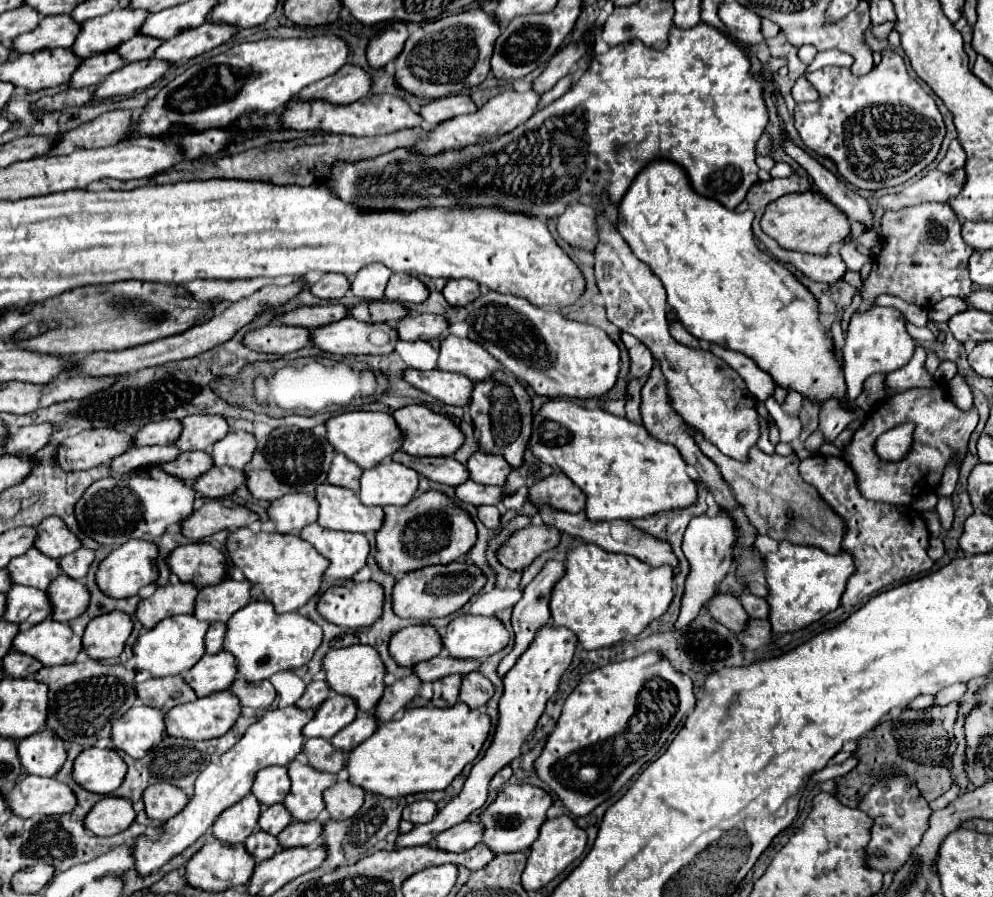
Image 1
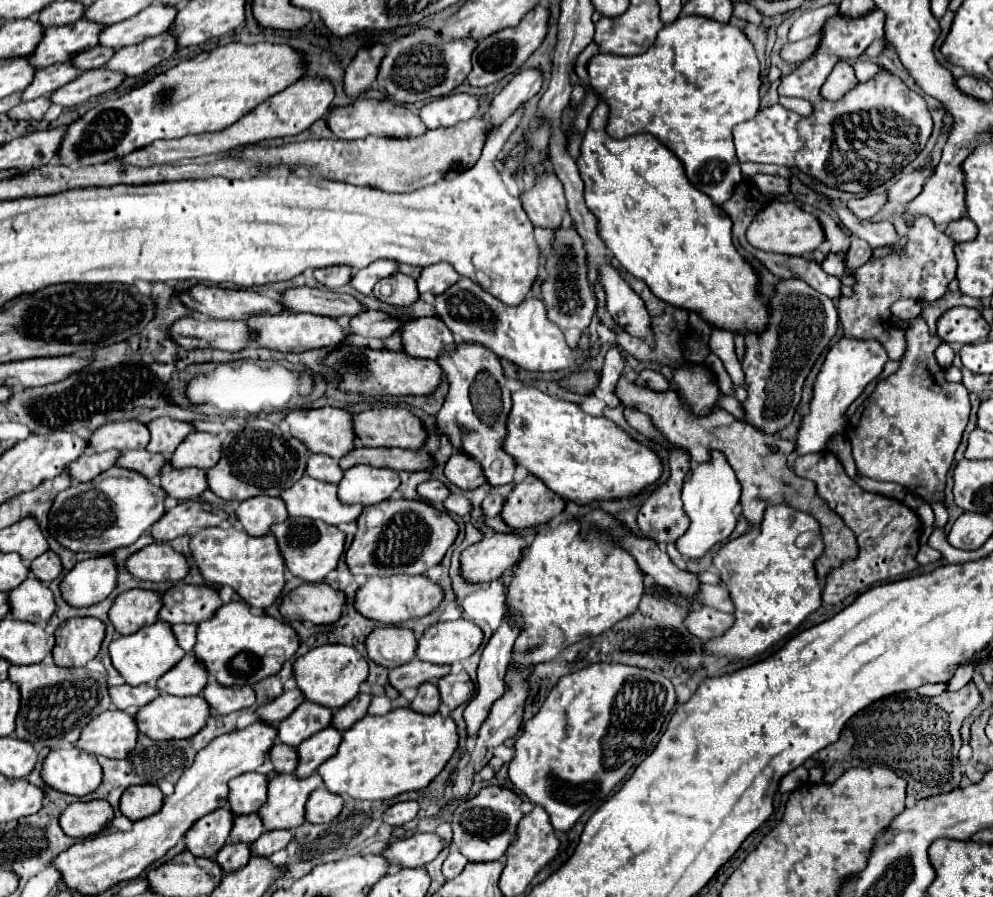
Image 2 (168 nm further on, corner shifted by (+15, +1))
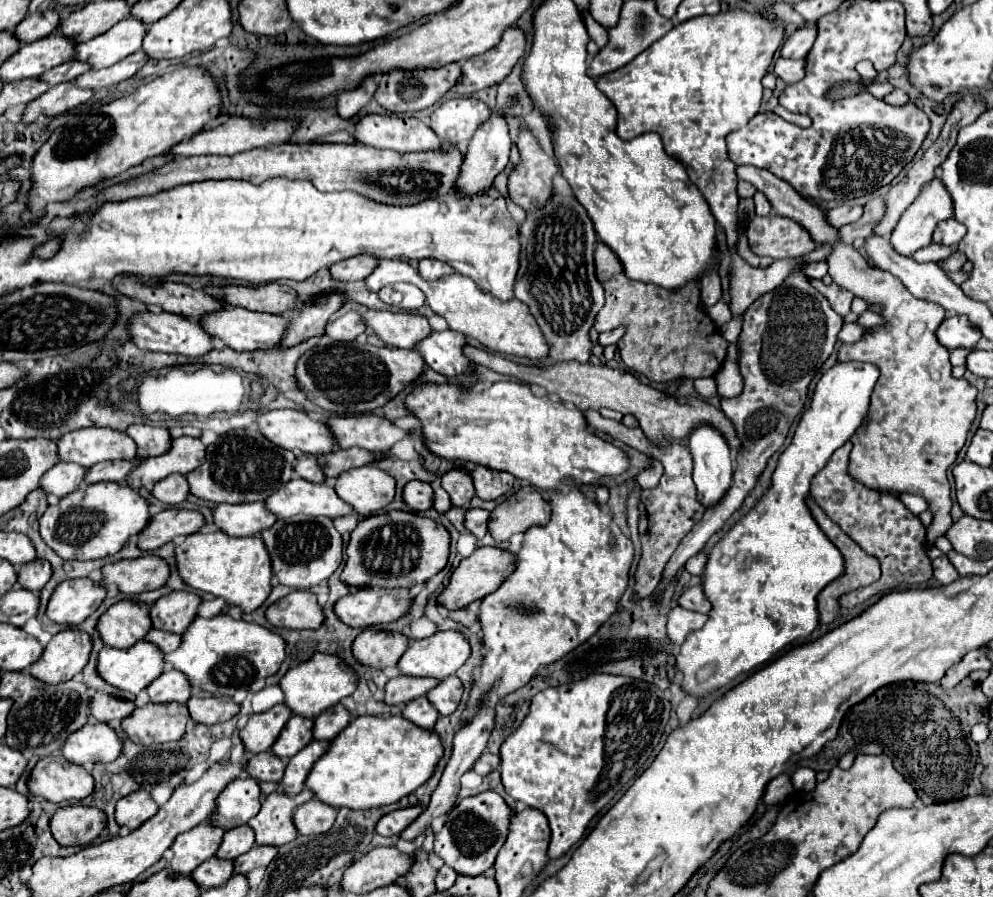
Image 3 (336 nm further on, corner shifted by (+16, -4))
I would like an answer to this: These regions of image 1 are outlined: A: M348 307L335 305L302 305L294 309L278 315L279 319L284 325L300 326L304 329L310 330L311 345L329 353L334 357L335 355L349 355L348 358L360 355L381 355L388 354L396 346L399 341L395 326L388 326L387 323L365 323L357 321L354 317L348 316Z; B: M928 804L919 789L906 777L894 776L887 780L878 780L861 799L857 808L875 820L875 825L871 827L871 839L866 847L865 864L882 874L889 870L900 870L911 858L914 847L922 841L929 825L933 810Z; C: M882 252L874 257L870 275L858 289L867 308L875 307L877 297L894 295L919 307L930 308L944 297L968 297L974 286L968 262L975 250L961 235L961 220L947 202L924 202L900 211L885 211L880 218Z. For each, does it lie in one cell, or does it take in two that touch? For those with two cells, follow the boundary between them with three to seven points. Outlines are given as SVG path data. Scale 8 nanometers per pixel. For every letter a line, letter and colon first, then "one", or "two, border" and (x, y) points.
A: two, border (347, 316), (327, 323), (308, 329)
B: one
C: one

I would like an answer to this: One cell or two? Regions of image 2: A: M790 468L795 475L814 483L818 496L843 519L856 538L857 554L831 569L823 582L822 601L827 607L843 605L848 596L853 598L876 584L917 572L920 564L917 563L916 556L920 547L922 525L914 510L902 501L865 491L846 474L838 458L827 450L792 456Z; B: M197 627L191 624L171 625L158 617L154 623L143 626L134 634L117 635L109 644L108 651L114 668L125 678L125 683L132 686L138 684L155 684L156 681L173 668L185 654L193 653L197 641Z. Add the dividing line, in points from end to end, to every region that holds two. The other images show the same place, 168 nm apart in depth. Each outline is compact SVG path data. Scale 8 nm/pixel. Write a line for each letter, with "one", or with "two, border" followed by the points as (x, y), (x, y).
A: one
B: two, border (172, 625), (171, 629), (176, 641), (186, 652)

